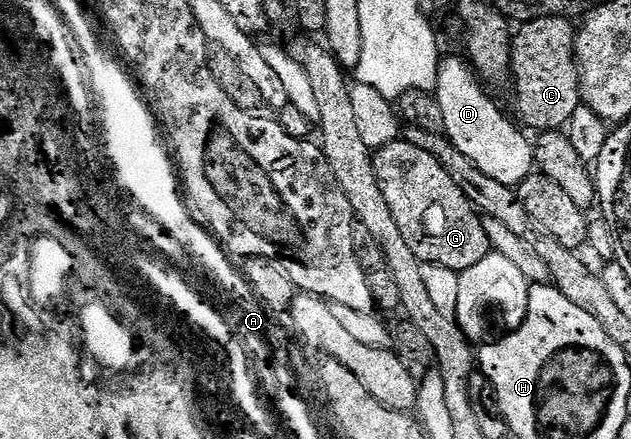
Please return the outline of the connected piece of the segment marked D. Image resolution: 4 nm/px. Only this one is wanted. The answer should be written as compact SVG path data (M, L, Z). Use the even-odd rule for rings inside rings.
M445 56L439 62L434 96L443 110L446 137L488 177L517 187L533 174L536 165L533 144L505 117L489 95L465 58Z

